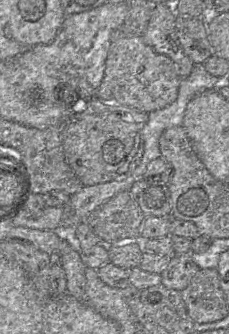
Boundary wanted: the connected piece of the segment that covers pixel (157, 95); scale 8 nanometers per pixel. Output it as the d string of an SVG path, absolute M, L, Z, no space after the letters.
M121 27L112 38L104 76L95 97L107 103L117 103L150 113L176 100L181 79L175 63L168 56L156 53L144 43L141 36L124 34Z

